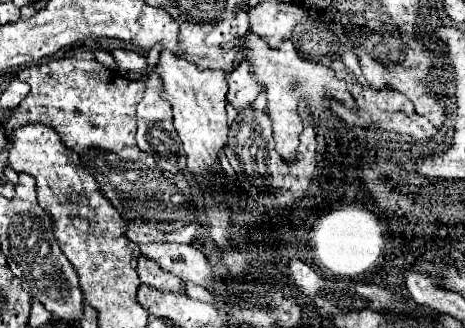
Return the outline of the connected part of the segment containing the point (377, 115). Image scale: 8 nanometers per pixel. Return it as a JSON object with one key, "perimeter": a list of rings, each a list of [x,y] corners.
{"perimeter":[[[339,59],[332,62],[331,68],[337,77],[340,77],[341,80],[346,82],[348,92],[350,92],[352,98],[356,100],[356,106],[354,106],[354,108],[348,108],[348,106],[344,106],[340,100],[332,98],[332,110],[334,110],[344,122],[356,124],[358,118],[360,118],[360,120],[364,120],[364,122],[368,122],[368,124],[374,124],[376,128],[378,128],[378,124],[380,124],[382,130],[398,132],[398,134],[406,136],[408,142],[422,142],[422,140],[428,140],[428,138],[432,138],[432,136],[436,134],[436,128],[428,122],[428,118],[418,116],[416,110],[412,108],[412,102],[410,102],[406,96],[402,96],[400,92],[392,92],[390,88],[386,88],[386,90],[376,90],[376,88],[362,86],[354,74]]]}

